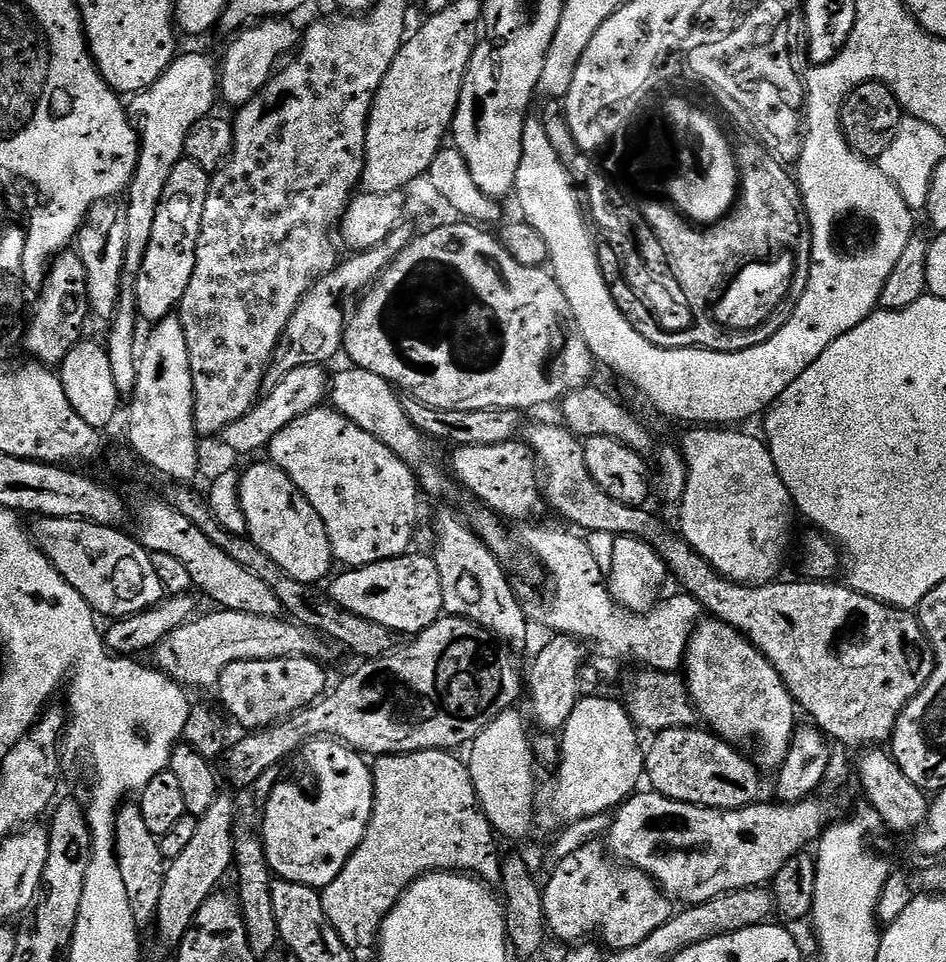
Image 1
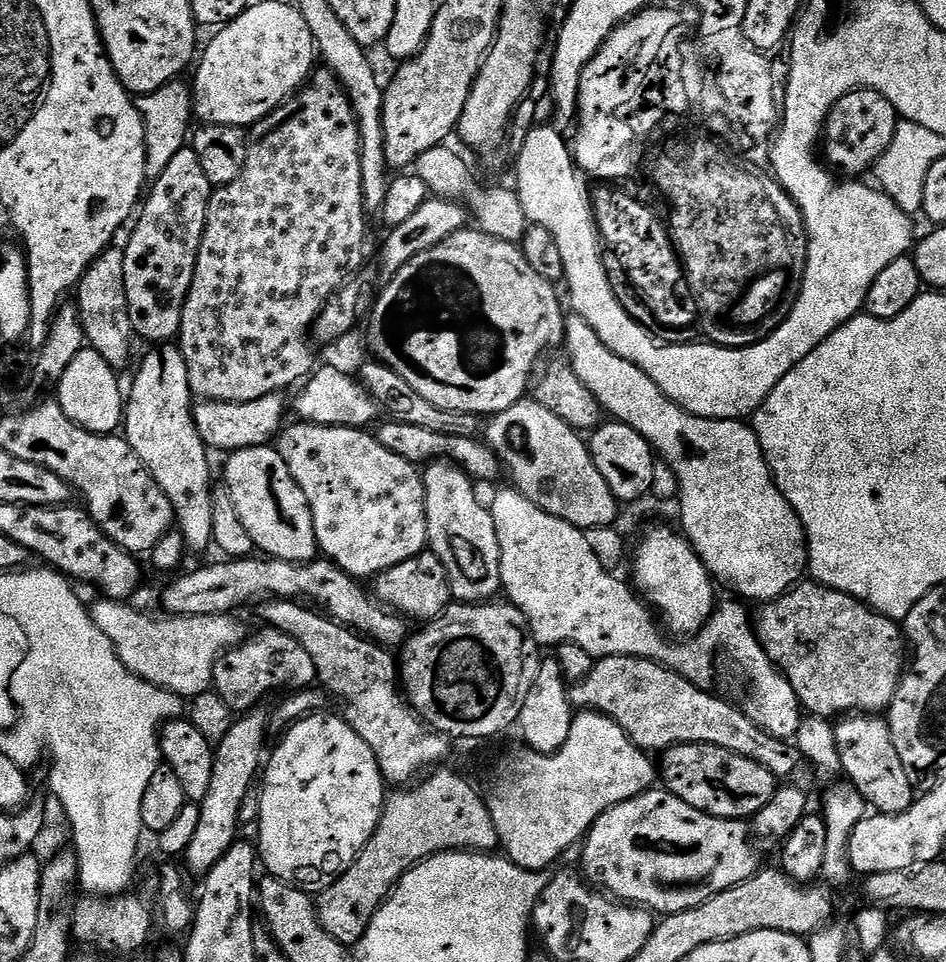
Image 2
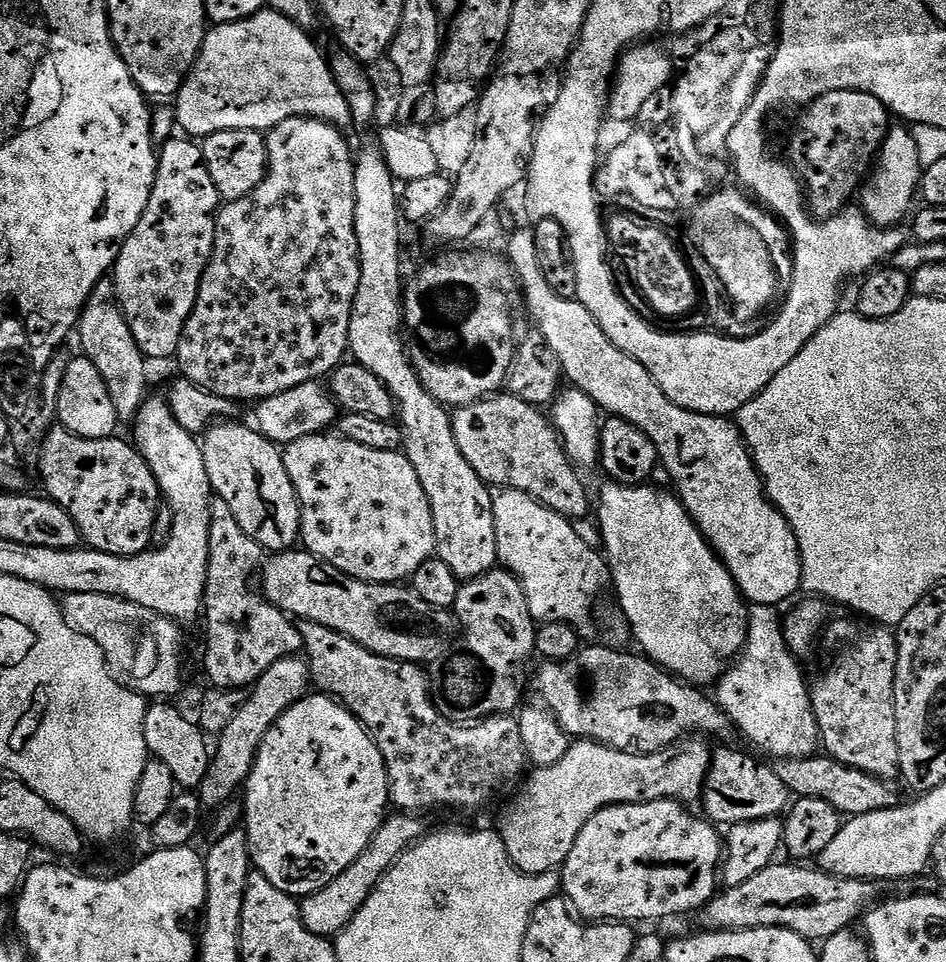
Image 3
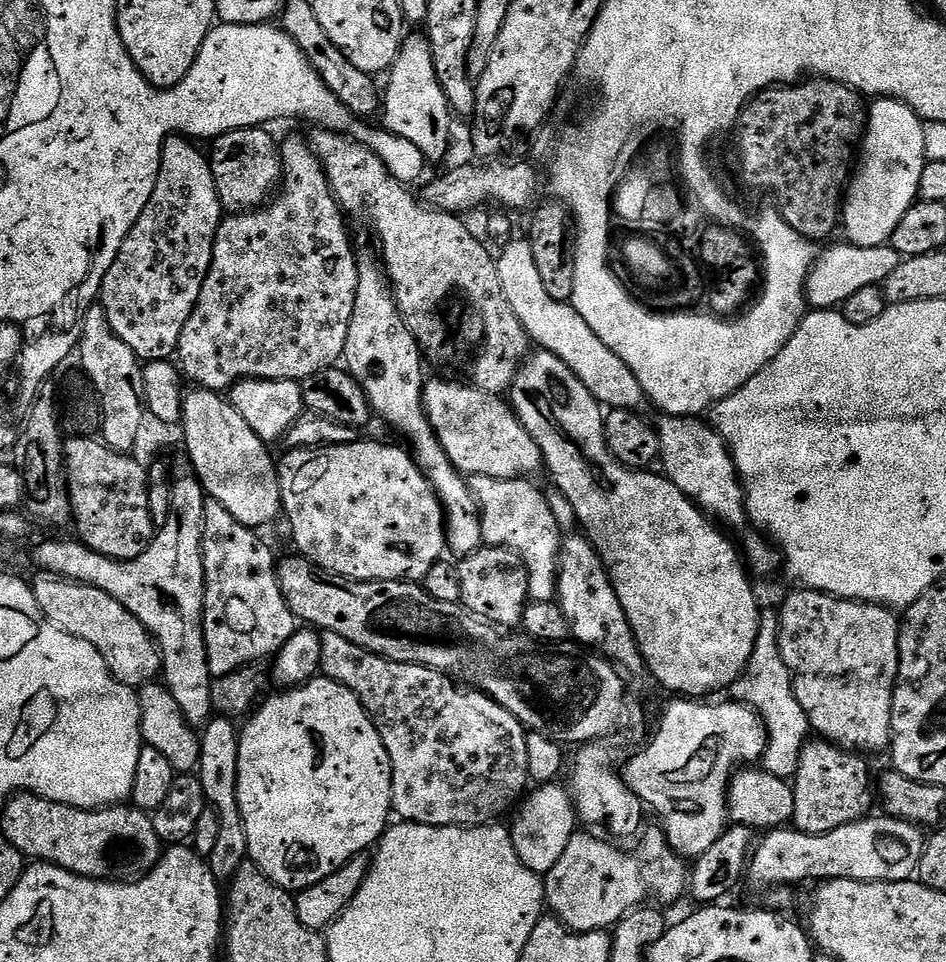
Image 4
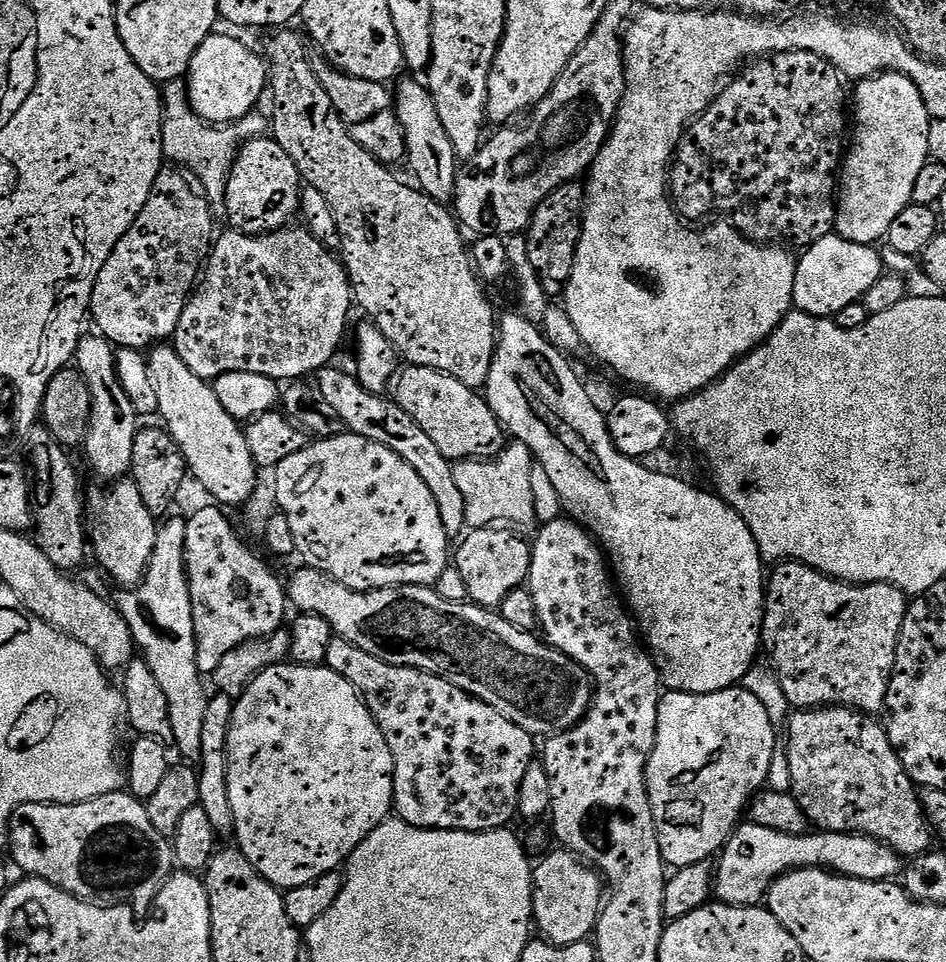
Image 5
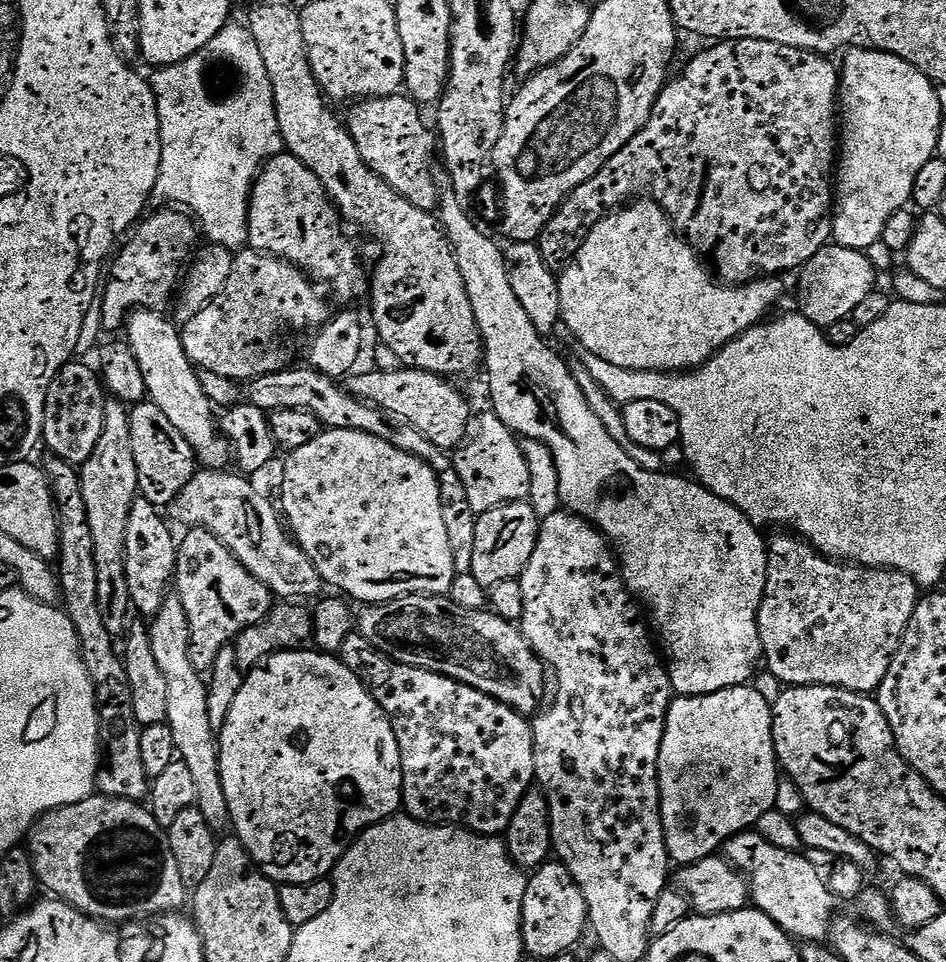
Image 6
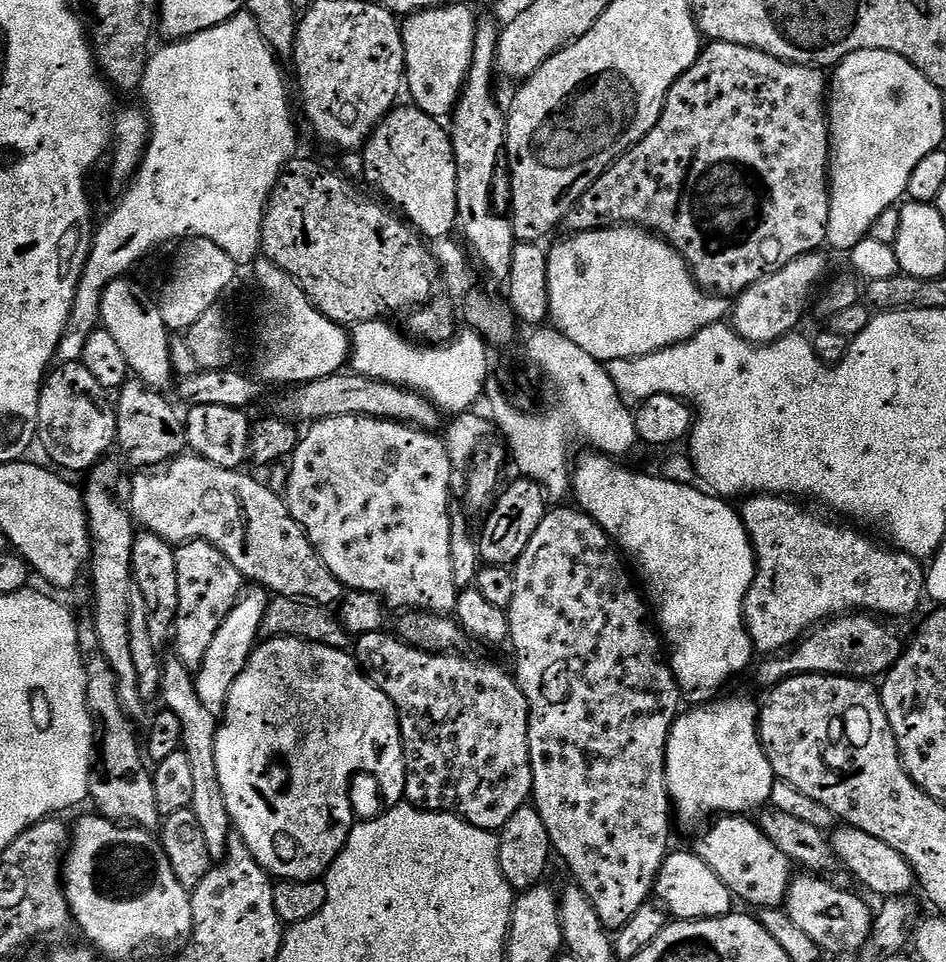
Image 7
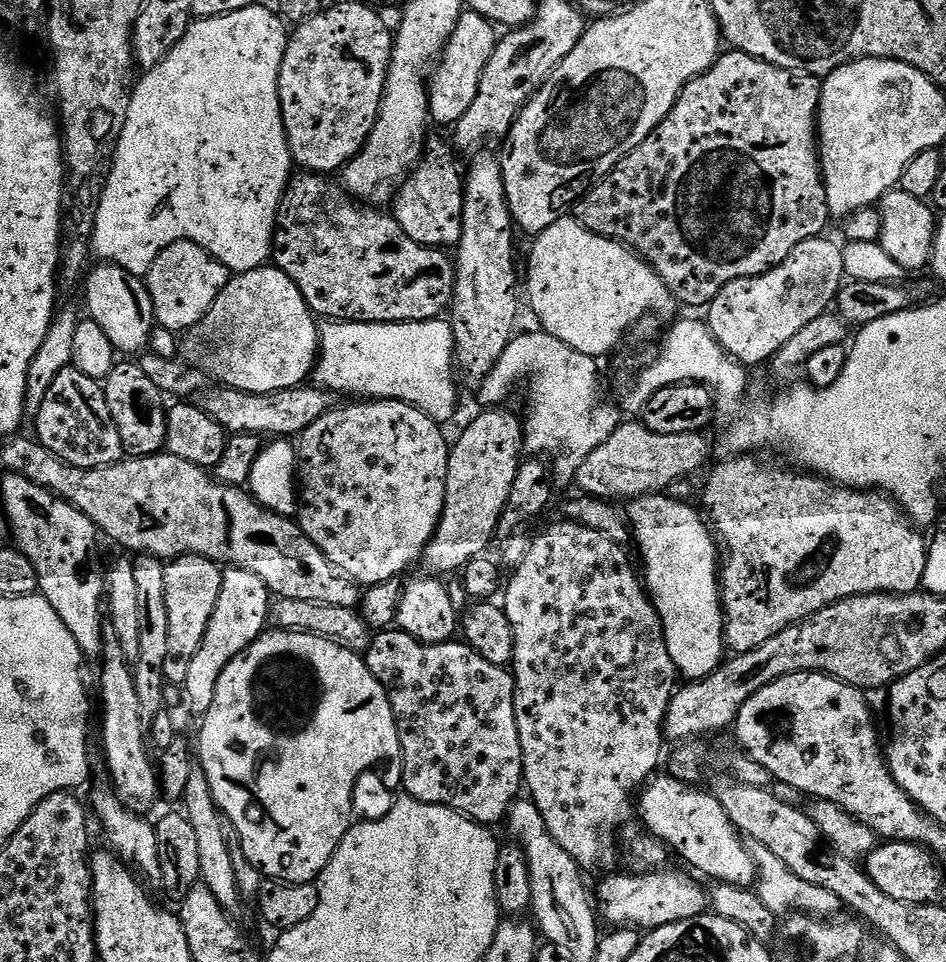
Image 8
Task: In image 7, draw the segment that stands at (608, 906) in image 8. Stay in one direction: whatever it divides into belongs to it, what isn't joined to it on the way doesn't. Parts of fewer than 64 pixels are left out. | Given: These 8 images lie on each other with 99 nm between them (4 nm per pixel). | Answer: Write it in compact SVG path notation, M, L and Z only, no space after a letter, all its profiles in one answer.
M669 851L664 857L660 873L656 878L654 896L662 905L669 917L676 920L713 920L729 915L733 911L734 897L726 886L722 886L722 878L696 856L695 851Z

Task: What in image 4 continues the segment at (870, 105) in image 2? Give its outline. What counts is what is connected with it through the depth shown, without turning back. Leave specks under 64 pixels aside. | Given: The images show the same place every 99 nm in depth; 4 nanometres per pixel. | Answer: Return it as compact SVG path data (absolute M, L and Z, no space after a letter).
M812 78L807 82L793 82L787 86L773 86L762 92L757 92L747 104L744 105L740 118L734 129L736 136L736 160L740 163L740 176L752 188L761 188L764 192L769 192L776 201L775 207L779 209L782 218L790 224L806 239L813 242L824 240L832 231L837 231L838 225L842 220L842 197L846 192L846 185L850 180L850 173L854 168L854 150L859 149L866 127L866 104L862 99L861 93L856 92L853 88L847 88L844 84L839 84L833 80L823 78Z

